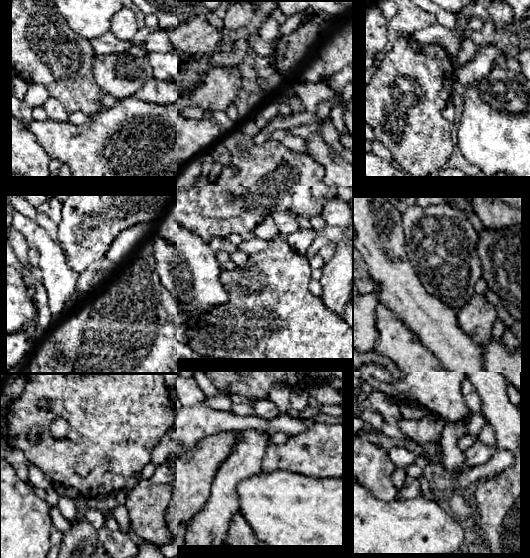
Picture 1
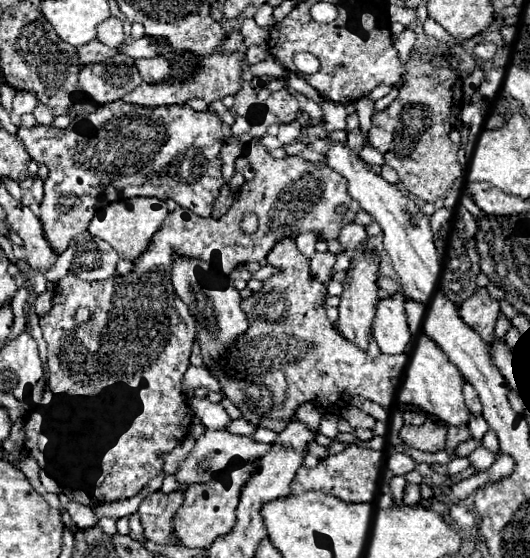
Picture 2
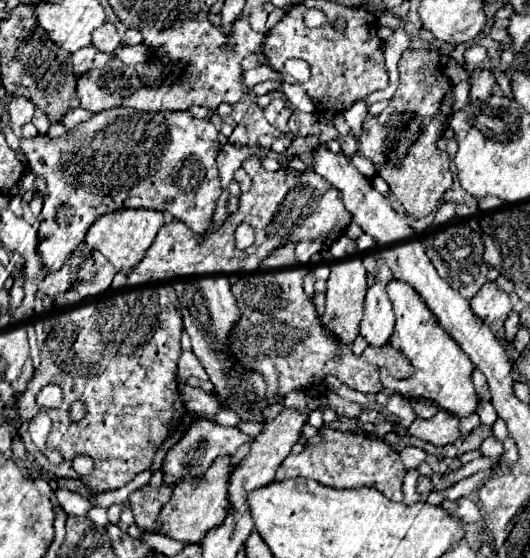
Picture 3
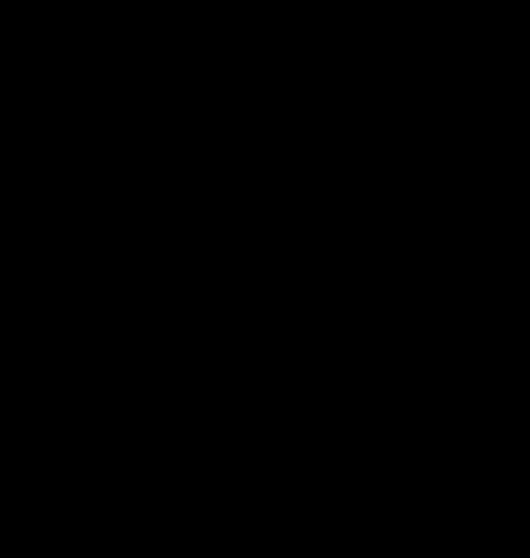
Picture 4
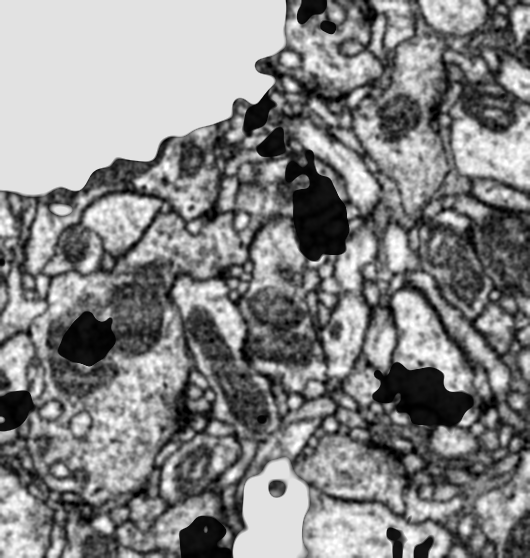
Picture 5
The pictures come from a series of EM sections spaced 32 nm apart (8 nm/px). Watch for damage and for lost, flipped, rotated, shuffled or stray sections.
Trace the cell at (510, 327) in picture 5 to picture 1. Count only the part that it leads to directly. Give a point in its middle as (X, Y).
(476, 320)

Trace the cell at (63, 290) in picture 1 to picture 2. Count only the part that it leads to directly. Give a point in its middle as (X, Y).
(20, 218)

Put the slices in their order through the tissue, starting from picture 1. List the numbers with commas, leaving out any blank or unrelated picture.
1, 2, 3, 5

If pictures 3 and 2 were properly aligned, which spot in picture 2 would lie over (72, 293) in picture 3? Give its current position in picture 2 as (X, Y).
(75, 278)

